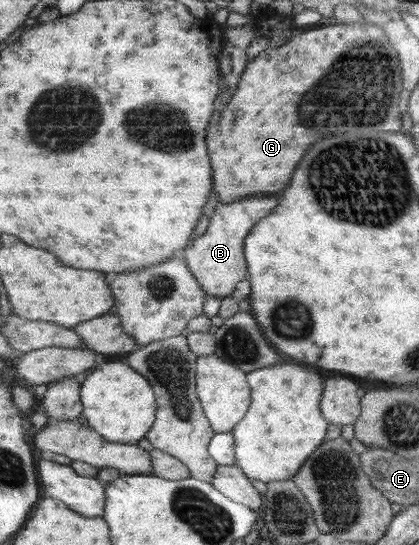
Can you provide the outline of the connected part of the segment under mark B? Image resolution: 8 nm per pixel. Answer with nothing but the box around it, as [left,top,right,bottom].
[183,194,281,299]

